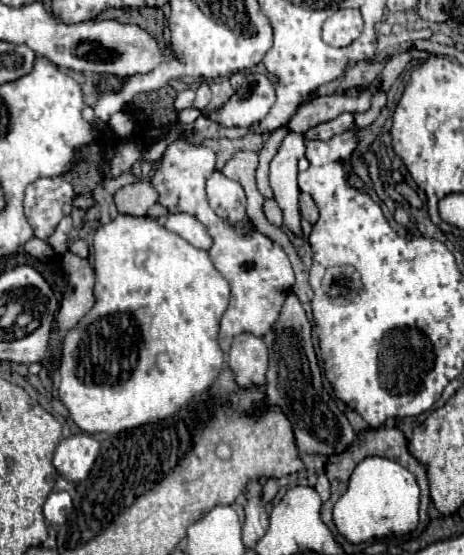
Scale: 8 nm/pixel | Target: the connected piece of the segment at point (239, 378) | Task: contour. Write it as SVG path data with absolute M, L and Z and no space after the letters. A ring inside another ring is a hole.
M239 334L233 338L227 368L233 372L235 382L243 388L263 388L267 372L267 346L263 338L253 334Z

